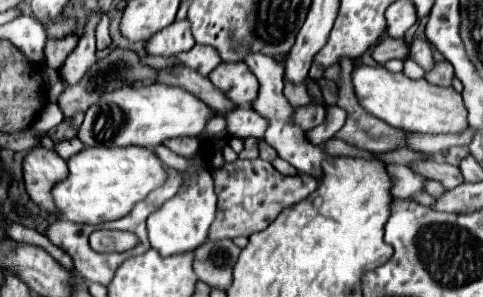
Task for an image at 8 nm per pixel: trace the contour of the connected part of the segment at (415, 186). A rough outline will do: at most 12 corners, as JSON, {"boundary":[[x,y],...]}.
{"boundary":[[393,166],[395,198],[413,198],[425,188],[425,176]]}

